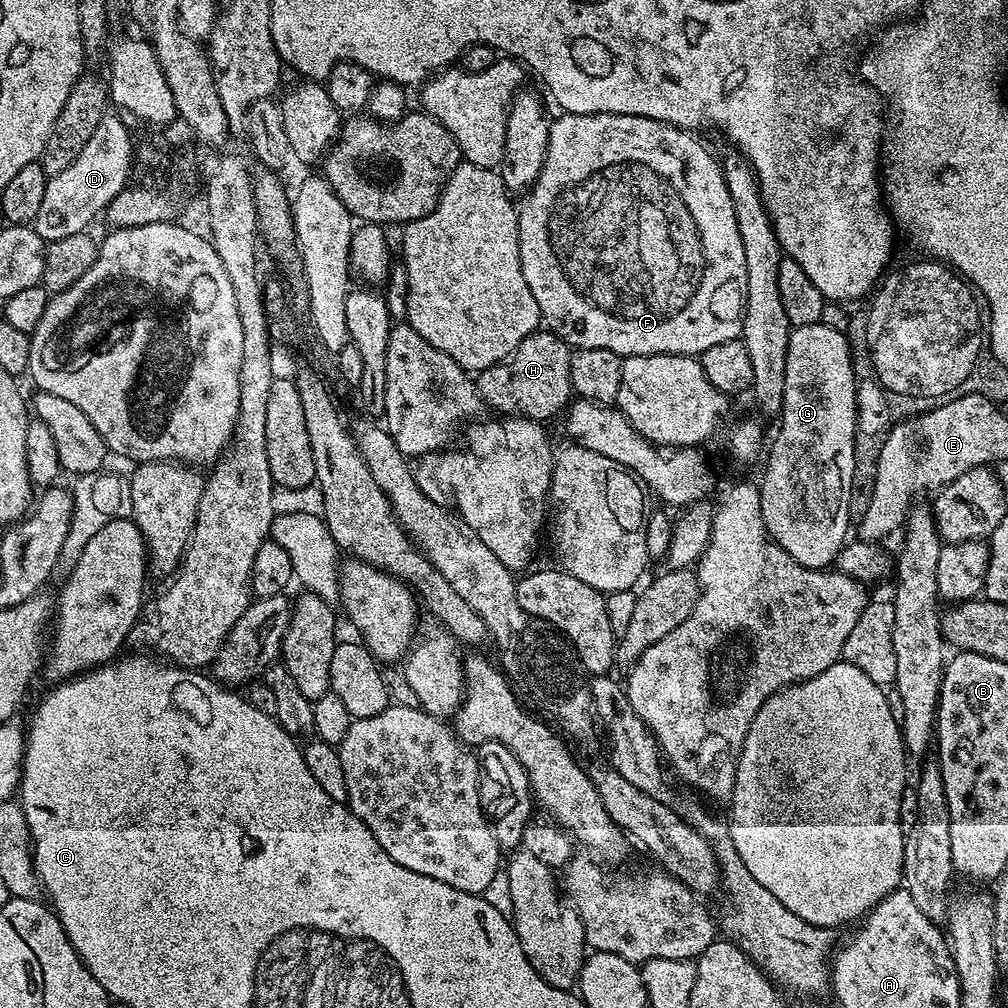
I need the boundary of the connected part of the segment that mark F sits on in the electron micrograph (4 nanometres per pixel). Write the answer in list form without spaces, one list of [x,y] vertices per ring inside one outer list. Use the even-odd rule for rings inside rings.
[[[560,114],[560,115],[557,115],[557,117],[558,117],[558,118],[557,118],[557,120],[555,120],[555,119],[553,119],[553,120],[552,120],[552,121],[551,121],[551,123],[549,123],[549,126],[548,126],[548,129],[549,129],[549,130],[550,130],[550,138],[549,138],[549,139],[548,139],[548,153],[547,153],[547,154],[546,154],[546,158],[545,158],[545,159],[544,159],[544,165],[543,165],[543,166],[542,166],[542,168],[541,168],[541,172],[540,172],[540,173],[539,173],[539,174],[538,174],[538,176],[537,176],[537,178],[536,178],[536,183],[535,183],[535,184],[533,184],[533,185],[532,185],[532,187],[530,187],[530,188],[528,188],[528,189],[527,189],[527,192],[526,192],[526,195],[525,195],[525,196],[524,196],[524,197],[526,197],[526,196],[528,196],[528,197],[526,197],[526,198],[525,198],[525,200],[524,200],[524,205],[523,205],[523,204],[522,204],[522,203],[521,203],[521,204],[520,204],[520,205],[519,205],[519,208],[518,208],[518,215],[519,215],[519,217],[520,217],[520,221],[519,221],[519,222],[518,222],[518,230],[519,230],[519,231],[520,231],[520,261],[521,261],[521,262],[522,262],[522,274],[523,274],[523,275],[524,275],[524,277],[525,277],[525,278],[526,278],[526,286],[530,286],[530,294],[534,294],[534,302],[538,302],[538,310],[539,310],[539,311],[540,311],[540,318],[541,318],[541,321],[543,321],[543,323],[544,323],[544,324],[545,324],[545,325],[546,325],[546,328],[547,328],[547,331],[550,331],[550,332],[552,332],[552,333],[554,333],[554,335],[556,335],[556,336],[561,336],[561,337],[562,337],[562,339],[564,339],[564,343],[565,343],[565,344],[567,344],[567,345],[568,345],[568,347],[569,347],[569,349],[572,349],[572,350],[575,350],[575,349],[577,349],[577,348],[585,348],[585,349],[586,349],[586,350],[614,350],[614,354],[618,354],[618,355],[619,355],[619,356],[621,356],[621,358],[623,358],[623,357],[625,357],[625,356],[649,356],[649,355],[650,355],[650,354],[674,354],[674,355],[675,355],[675,356],[694,356],[694,357],[699,357],[699,355],[700,355],[700,353],[702,353],[702,352],[705,352],[705,351],[706,351],[706,350],[710,350],[710,346],[718,346],[718,342],[730,342],[730,341],[731,341],[731,340],[735,340],[735,339],[737,339],[737,337],[739,337],[739,336],[740,336],[740,335],[741,335],[741,328],[742,328],[742,326],[743,326],[743,314],[744,314],[744,307],[745,307],[745,306],[746,306],[746,302],[747,302],[747,266],[746,266],[746,255],[745,255],[745,251],[744,251],[744,249],[743,249],[743,244],[742,244],[742,234],[740,234],[740,233],[739,233],[739,232],[738,232],[738,221],[737,221],[737,219],[736,219],[736,218],[735,218],[735,210],[734,210],[734,202],[732,202],[732,201],[731,201],[731,196],[730,196],[730,192],[729,192],[729,190],[727,190],[727,184],[726,184],[726,178],[725,178],[725,177],[724,177],[724,170],[723,170],[723,167],[722,167],[722,164],[721,164],[721,161],[720,161],[720,160],[719,160],[719,159],[717,159],[717,161],[716,161],[716,160],[715,160],[715,158],[714,158],[714,157],[712,157],[712,156],[711,156],[711,154],[710,154],[710,153],[708,153],[708,152],[707,152],[707,150],[706,150],[706,149],[704,149],[704,148],[703,148],[703,146],[702,146],[702,145],[700,145],[700,144],[699,144],[699,142],[698,142],[698,141],[696,141],[696,140],[695,140],[695,138],[694,138],[694,137],[692,137],[692,136],[695,136],[695,135],[693,135],[693,133],[692,133],[692,132],[691,132],[691,131],[688,131],[688,130],[685,130],[685,129],[683,129],[683,128],[676,128],[676,127],[674,127],[674,126],[673,126],[673,125],[672,125],[672,124],[663,124],[663,123],[662,123],[662,122],[658,122],[658,121],[657,121],[657,120],[652,120],[652,119],[650,119],[650,117],[648,117],[648,116],[627,116],[627,115],[626,115],[626,114],[578,114],[578,115],[577,115],[577,116],[569,116],[569,115],[567,115],[567,114]]]

